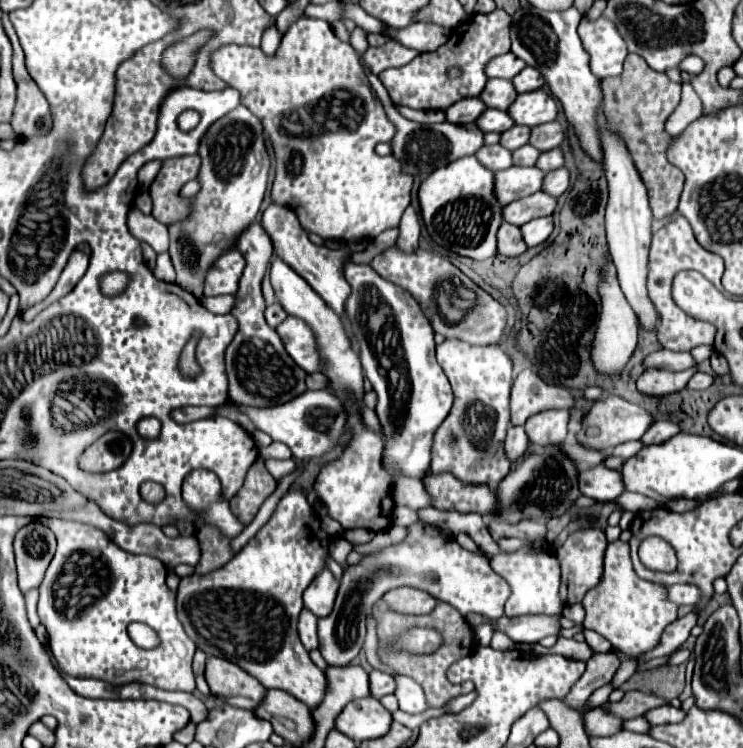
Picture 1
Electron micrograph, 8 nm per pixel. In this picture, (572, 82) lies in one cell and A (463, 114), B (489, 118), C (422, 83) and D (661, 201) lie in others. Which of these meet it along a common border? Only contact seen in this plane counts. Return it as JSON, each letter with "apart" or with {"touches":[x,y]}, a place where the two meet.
{"A":"apart","B":"apart","C":{"touches":[509,34]},"D":{"touches":[601,92]}}

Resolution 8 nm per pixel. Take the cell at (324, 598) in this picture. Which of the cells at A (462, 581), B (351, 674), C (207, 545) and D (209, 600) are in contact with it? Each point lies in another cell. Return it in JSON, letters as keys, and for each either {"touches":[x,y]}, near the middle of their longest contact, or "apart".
{"A":{"touches":[334,602]},"B":"apart","C":"apart","D":{"touches":[309,584]}}

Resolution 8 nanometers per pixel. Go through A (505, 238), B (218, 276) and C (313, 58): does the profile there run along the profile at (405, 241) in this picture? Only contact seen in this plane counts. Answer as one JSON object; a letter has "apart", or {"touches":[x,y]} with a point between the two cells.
{"A":"apart","B":"apart","C":{"touches":[402,215]}}

